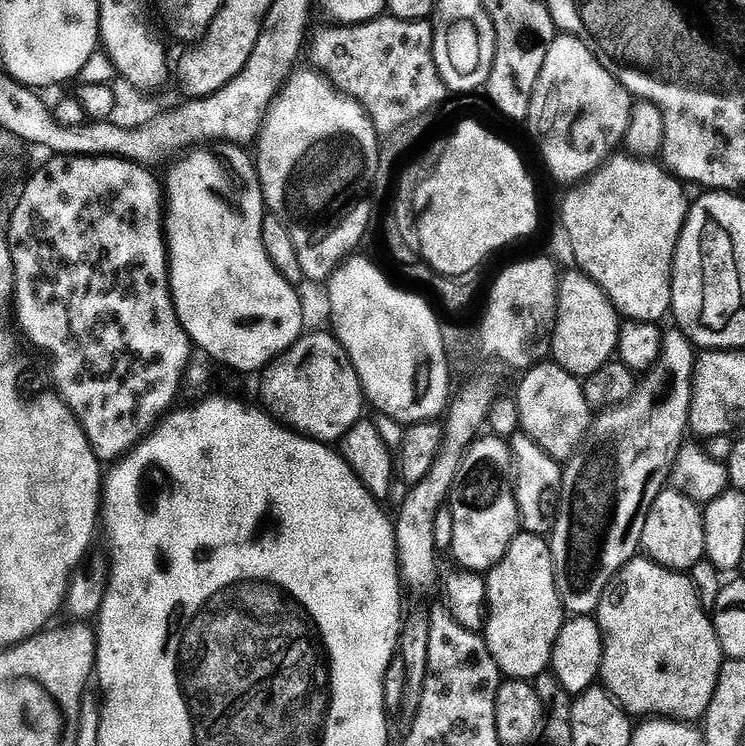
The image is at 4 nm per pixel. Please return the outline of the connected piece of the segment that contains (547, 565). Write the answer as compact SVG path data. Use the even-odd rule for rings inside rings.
M517 532L504 557L487 573L486 583L488 602L482 635L490 654L505 677L535 681L549 671L552 651L566 619L554 586L549 541L534 532Z

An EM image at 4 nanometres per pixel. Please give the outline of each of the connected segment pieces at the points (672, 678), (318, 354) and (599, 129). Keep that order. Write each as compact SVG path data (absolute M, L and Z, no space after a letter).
M632 558L627 564L628 561L607 581L594 613L600 636L604 639L599 679L617 704L629 714L661 714L686 722L699 721L716 689L722 663L718 634L711 615L701 606L691 575L673 572L671 568L664 568L647 558Z
M328 330L311 332L299 336L277 360L263 369L262 404L285 428L301 436L321 442L339 442L365 415L364 387L335 335Z
M560 34L550 46L550 50L546 50L542 74L538 74L538 82L530 98L526 127L532 131L532 136L540 147L540 156L544 159L545 166L552 171L553 178L578 182L590 176L604 162L610 152L608 147L612 144L612 136L620 141L627 137L633 103L632 93L621 86L614 73L601 62L597 53L587 44L583 44L578 37Z

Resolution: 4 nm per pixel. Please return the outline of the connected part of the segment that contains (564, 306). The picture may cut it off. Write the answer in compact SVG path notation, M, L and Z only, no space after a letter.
M573 270L559 277L556 286L556 319L550 333L550 356L577 378L600 371L617 355L621 313L609 296L586 273Z

